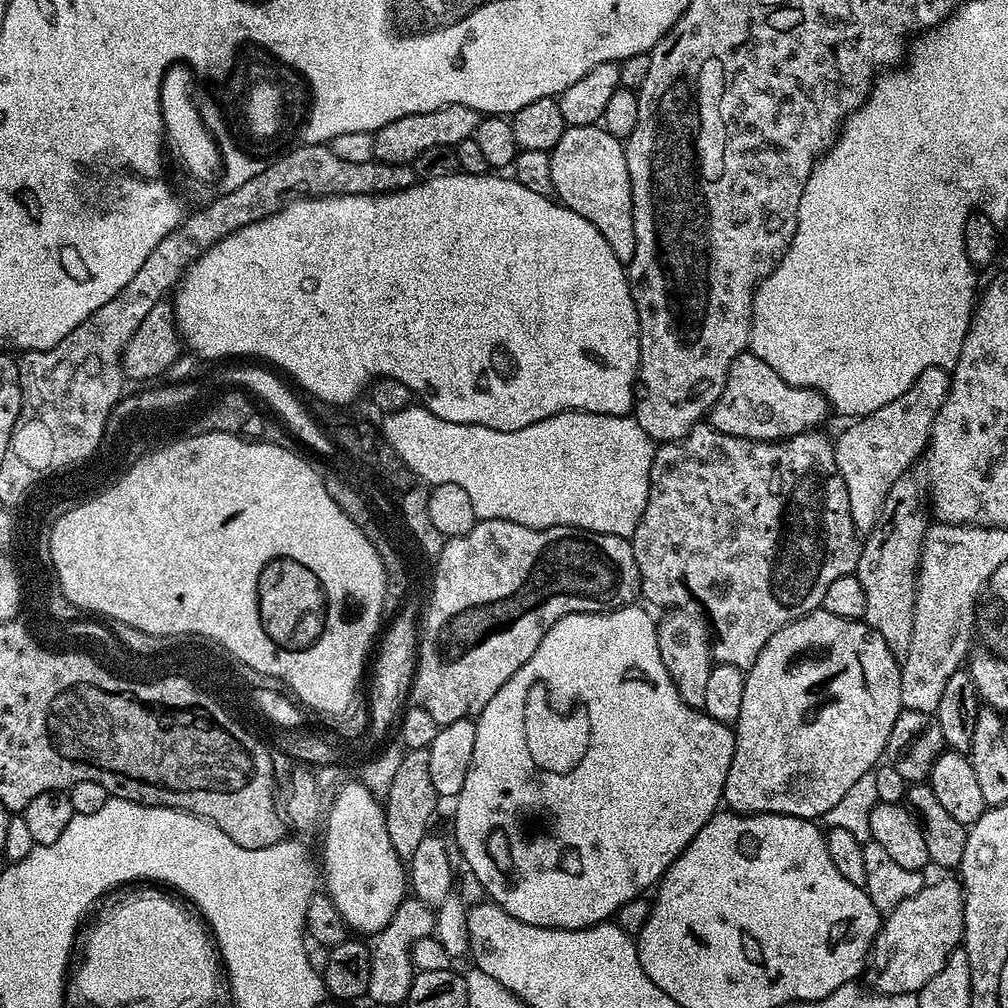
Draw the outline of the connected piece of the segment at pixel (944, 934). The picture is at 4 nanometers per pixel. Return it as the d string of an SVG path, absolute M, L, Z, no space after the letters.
M953 880L925 883L924 889L914 894L914 898L906 898L902 906L887 913L882 924L882 940L884 936L888 957L884 964L872 968L871 987L877 993L886 996L897 996L900 992L919 993L920 988L926 986L942 966L946 966L953 950L961 947L964 939L964 889Z

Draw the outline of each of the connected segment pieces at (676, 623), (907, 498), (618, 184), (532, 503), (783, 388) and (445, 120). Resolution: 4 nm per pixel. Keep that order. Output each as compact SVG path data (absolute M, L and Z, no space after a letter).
M673 607L665 611L668 613L664 617L659 617L656 626L658 654L662 654L662 666L666 666L666 674L670 674L682 702L686 702L688 708L700 710L704 706L706 682L710 679L714 663L710 628L699 611L691 612L688 608L680 607Z
M904 475L894 482L890 494L886 494L886 502L880 511L880 520L872 527L871 532L863 537L860 546L860 557L856 563L855 575L862 582L862 590L866 590L866 614L864 620L878 634L882 634L882 642L890 646L897 660L904 661L910 650L910 638L914 638L914 606L916 605L916 577L920 562L920 548L924 537L928 535L930 516L926 511L926 500L922 495L922 484L919 479L911 480L911 475Z
M568 126L552 148L550 168L555 199L596 227L598 234L610 242L614 258L628 265L636 253L636 239L632 187L630 174L626 170L624 144L614 139L602 126Z
M413 406L403 408L397 412L389 412L383 417L384 432L382 428L382 440L392 448L392 454L396 455L408 469L409 473L417 481L428 486L437 484L453 484L462 486L474 505L474 514L477 521L481 520L509 520L515 524L521 524L527 528L553 528L554 526L566 526L567 528L580 528L583 532L597 532L598 534L614 534L631 538L634 530L638 530L638 522L646 510L648 501L648 487L650 482L650 466L657 450L657 445L638 426L635 415L607 416L606 414L594 414L593 412L560 412L556 416L546 418L542 422L534 422L534 426L526 426L522 430L510 430L499 432L490 430L486 426L474 426L473 424L459 424L458 422L446 422L438 418L429 408Z
M745 350L741 356L734 358L734 362L730 362L726 386L706 420L722 434L747 440L780 440L819 429L828 412L829 402L821 392L814 388L793 388L778 378L778 374L774 374L762 358L755 356L751 350Z
M447 104L438 110L419 112L418 114L406 114L406 118L398 118L386 126L382 126L374 133L374 157L384 164L411 164L418 154L425 150L435 148L455 148L458 142L472 139L473 134L478 130L478 122L482 119L481 113L473 110L465 104Z

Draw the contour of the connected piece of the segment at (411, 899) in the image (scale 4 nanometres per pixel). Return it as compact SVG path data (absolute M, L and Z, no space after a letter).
M409 895L394 910L394 918L382 931L375 933L370 947L370 978L368 979L367 999L376 1004L400 1004L408 999L408 991L412 985L414 969L412 966L412 947L414 942L433 935L436 930L436 912L429 904L418 897Z

